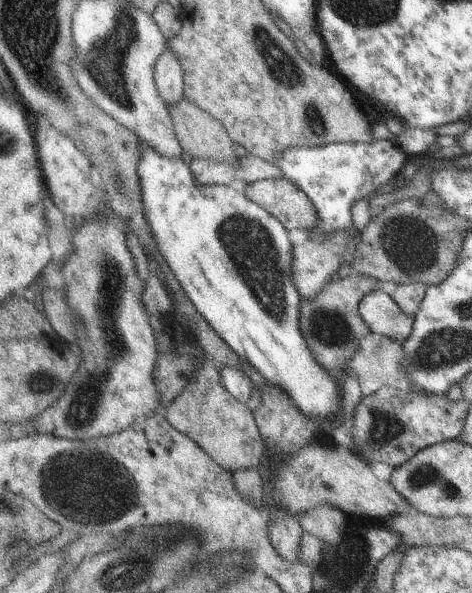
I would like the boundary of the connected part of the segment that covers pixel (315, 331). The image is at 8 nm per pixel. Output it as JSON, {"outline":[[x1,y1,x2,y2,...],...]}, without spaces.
{"outline":[[351,274,345,279,338,279,334,275,333,279,325,286,325,289,314,298,305,298,301,299,301,328,302,333,305,335,308,345,311,347,311,350,315,353,315,358,331,373,331,378,334,378,341,387,341,402,342,402,342,371,344,367,349,366,352,369,351,365,354,365,352,362,352,355,358,351,360,347,360,339,364,335,368,335,371,332,369,325,363,320,361,311,360,311,360,302,361,299,367,294,371,294,378,289,388,291,389,287,392,287,394,283,388,281,384,283,376,278,368,278,361,274]]}

